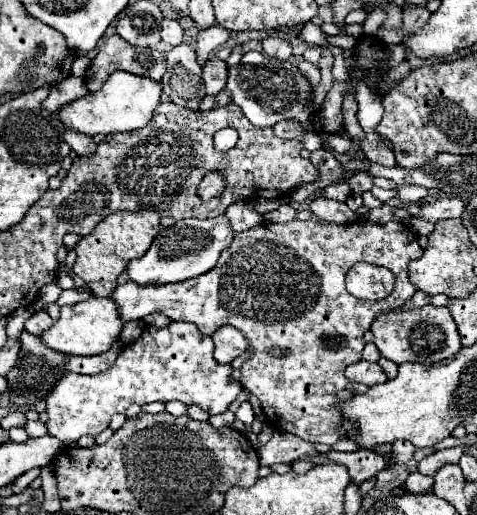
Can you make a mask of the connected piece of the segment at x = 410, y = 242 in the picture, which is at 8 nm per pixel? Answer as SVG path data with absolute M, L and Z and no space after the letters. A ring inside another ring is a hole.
M313 216L311 220L291 220L283 224L261 222L245 232L235 234L229 248L221 252L217 266L201 278L165 284L165 286L137 286L135 282L125 282L113 292L113 302L119 310L123 322L141 320L147 314L161 312L173 320L195 322L203 334L213 334L219 326L231 324L241 330L249 342L249 360L241 366L241 386L261 400L263 414L275 430L285 430L307 442L335 444L339 440L339 390L345 390L349 380L343 376L345 366L361 360L361 350L365 346L363 334L371 328L373 320L393 308L403 306L415 288L407 278L407 264L421 258L423 248L417 242L417 234L401 222L375 224L369 220L359 220L347 226L331 224ZM355 262L371 262L385 266L395 274L395 288L385 300L369 302L349 296L345 290L345 274ZM271 350L283 350L283 356L271 356Z

